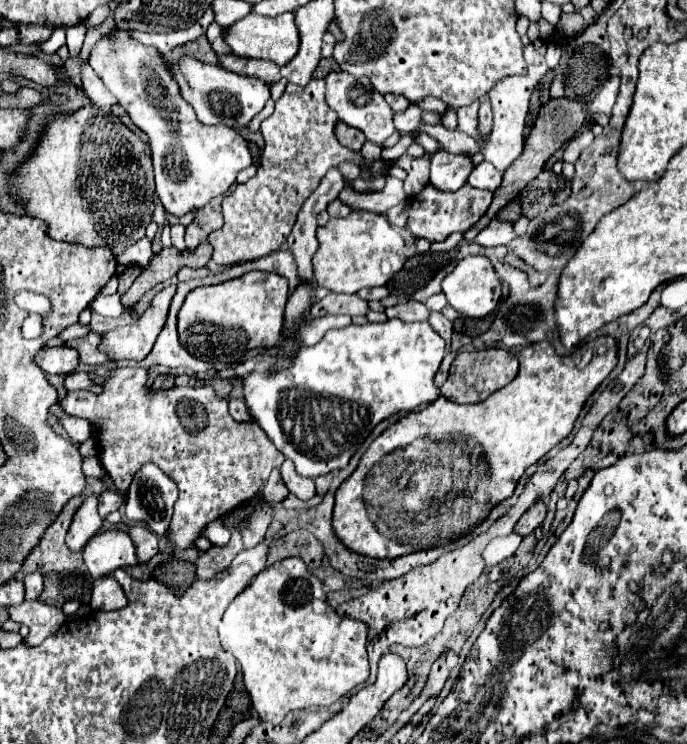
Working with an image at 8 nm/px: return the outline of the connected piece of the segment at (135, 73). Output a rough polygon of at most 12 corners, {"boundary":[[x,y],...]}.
{"boundary":[[111,30],[89,64],[147,134],[169,214],[203,208],[251,164],[207,126],[163,54]]}

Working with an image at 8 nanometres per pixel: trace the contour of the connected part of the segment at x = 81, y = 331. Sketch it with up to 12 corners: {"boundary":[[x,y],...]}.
{"boundary":[[83,324],[69,326],[59,338],[71,340],[91,332],[89,326]]}

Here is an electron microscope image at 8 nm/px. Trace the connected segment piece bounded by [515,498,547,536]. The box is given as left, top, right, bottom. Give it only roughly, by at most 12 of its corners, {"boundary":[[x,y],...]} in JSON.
{"boundary":[[543,498],[519,518],[515,530],[533,532],[547,514]]}

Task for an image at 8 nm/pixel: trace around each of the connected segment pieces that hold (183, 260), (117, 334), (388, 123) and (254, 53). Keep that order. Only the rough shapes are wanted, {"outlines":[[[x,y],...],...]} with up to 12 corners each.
{"outlines":[[[211,246],[195,252],[163,248],[121,296],[133,306],[149,288],[175,276],[181,266],[203,268]],[[175,286],[155,294],[137,322],[101,334],[113,362],[151,352]],[[331,72],[327,104],[381,146],[393,110],[367,78]],[[293,12],[247,14],[223,28],[239,56],[287,64],[299,50]]]}

